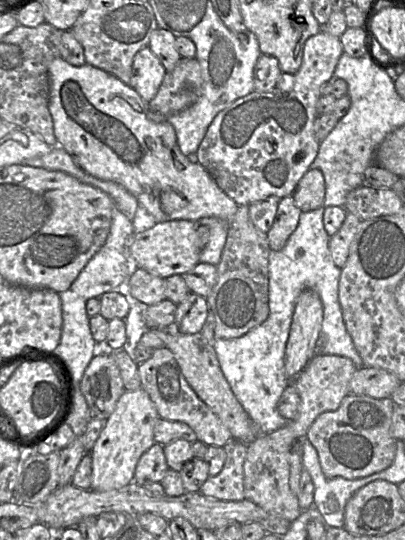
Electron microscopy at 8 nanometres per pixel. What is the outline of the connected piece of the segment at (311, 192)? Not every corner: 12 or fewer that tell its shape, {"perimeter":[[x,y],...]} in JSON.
{"perimeter":[[309,168],[293,193],[302,211],[324,204],[322,171]]}

